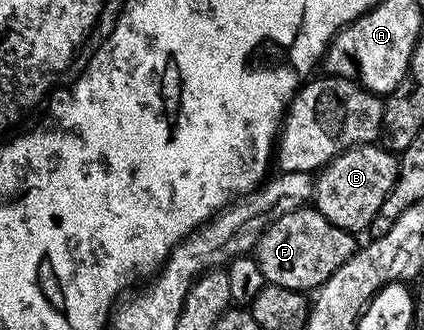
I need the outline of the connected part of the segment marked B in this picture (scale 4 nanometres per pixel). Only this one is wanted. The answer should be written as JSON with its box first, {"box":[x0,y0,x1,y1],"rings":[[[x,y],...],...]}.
{"box":[313,144,400,233],"rings":[[[380,144],[354,146],[322,168],[313,183],[313,203],[332,224],[352,233],[367,231],[396,186],[400,159]]]}

